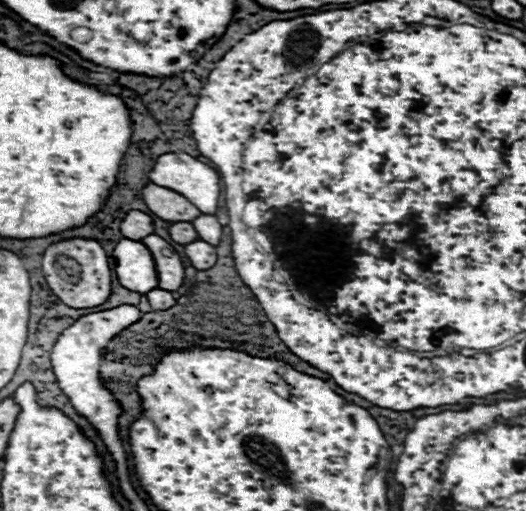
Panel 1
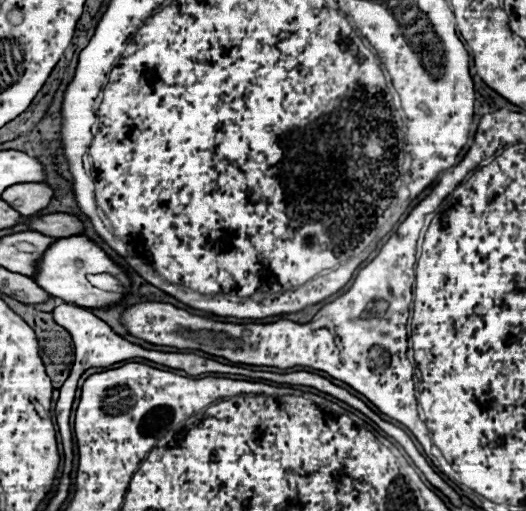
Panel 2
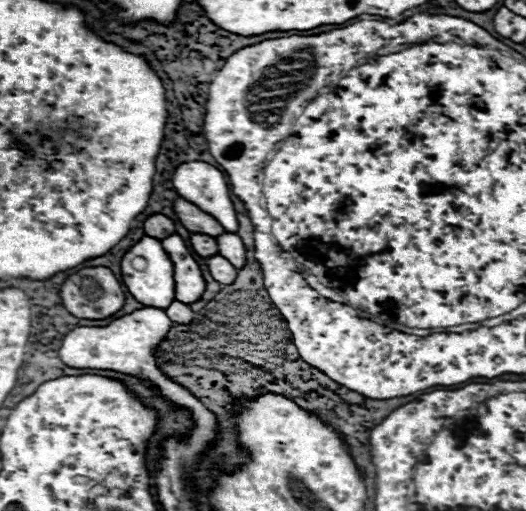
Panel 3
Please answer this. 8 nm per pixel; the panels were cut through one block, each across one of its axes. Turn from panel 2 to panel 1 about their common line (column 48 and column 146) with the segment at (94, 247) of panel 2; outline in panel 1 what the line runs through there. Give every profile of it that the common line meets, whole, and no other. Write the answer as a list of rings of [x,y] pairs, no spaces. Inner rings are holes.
[[[122,238],[114,248],[118,282],[138,294],[158,288],[158,272],[150,250],[140,240]]]

